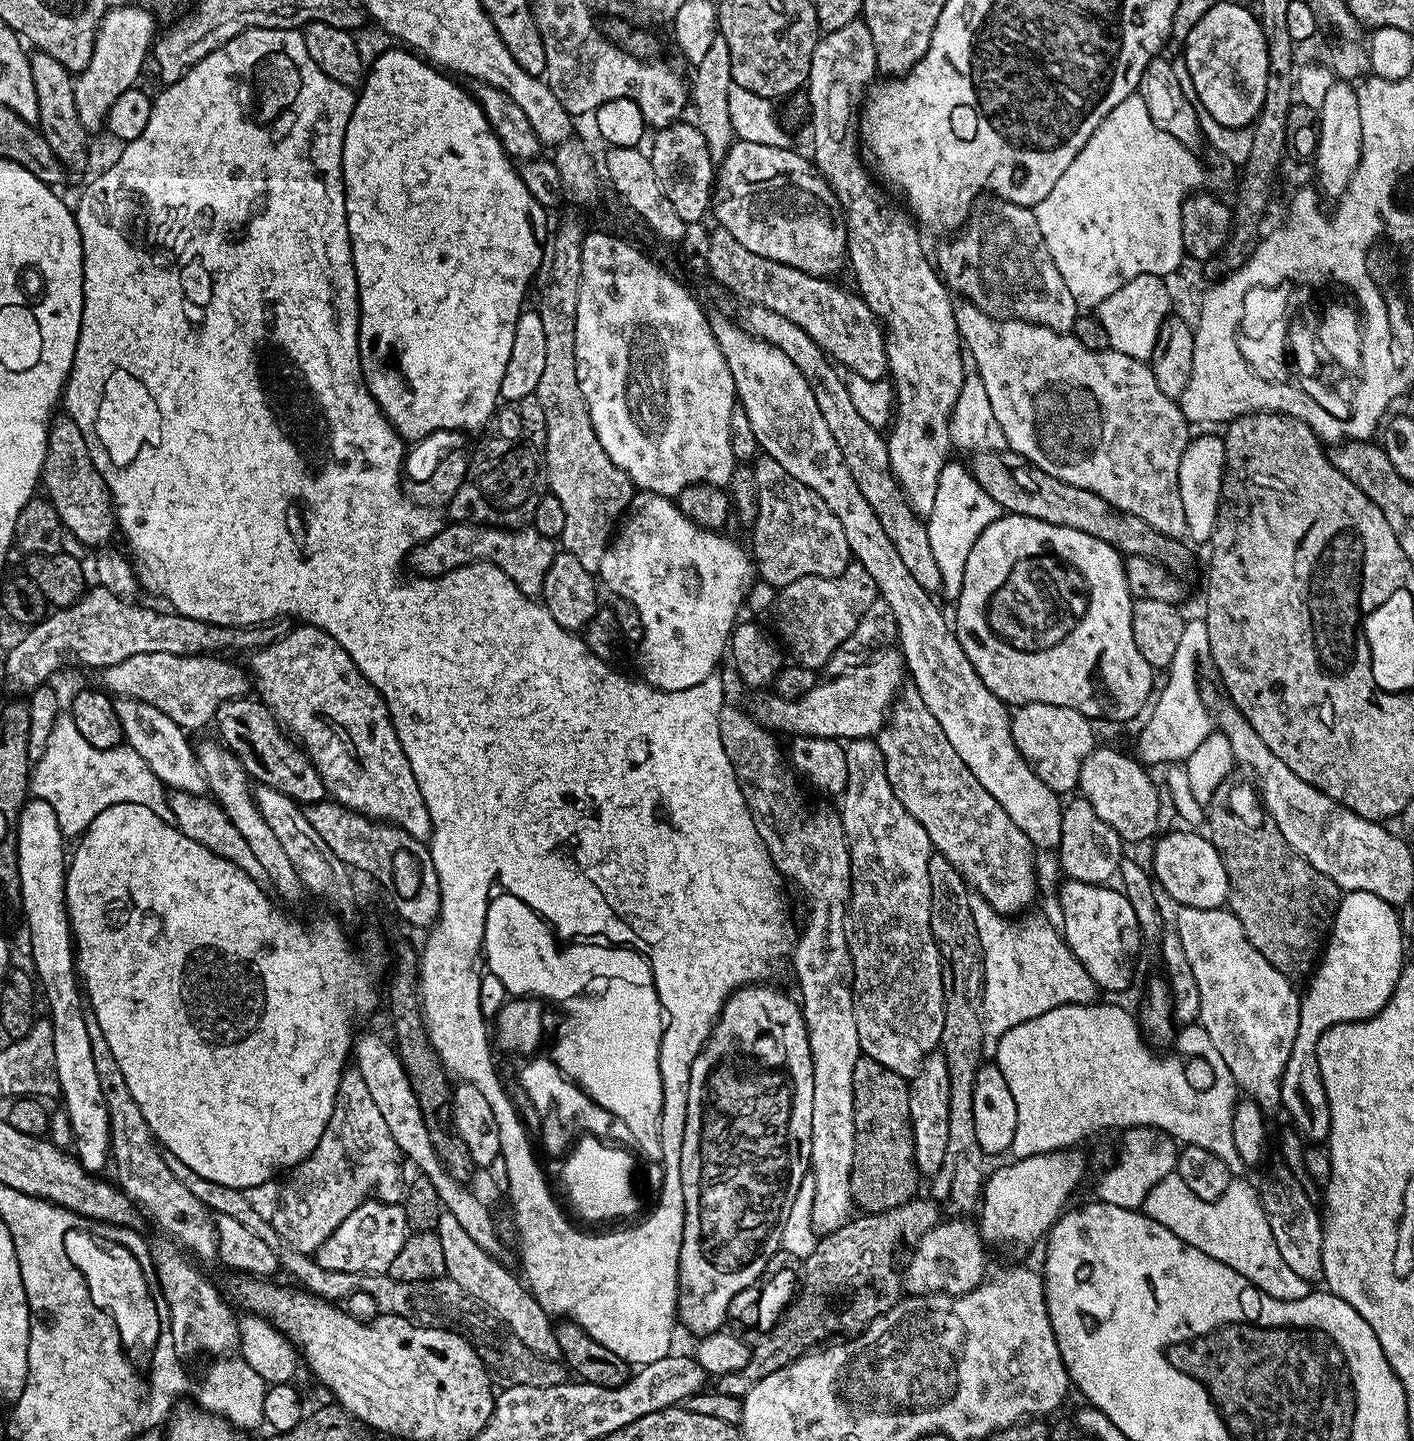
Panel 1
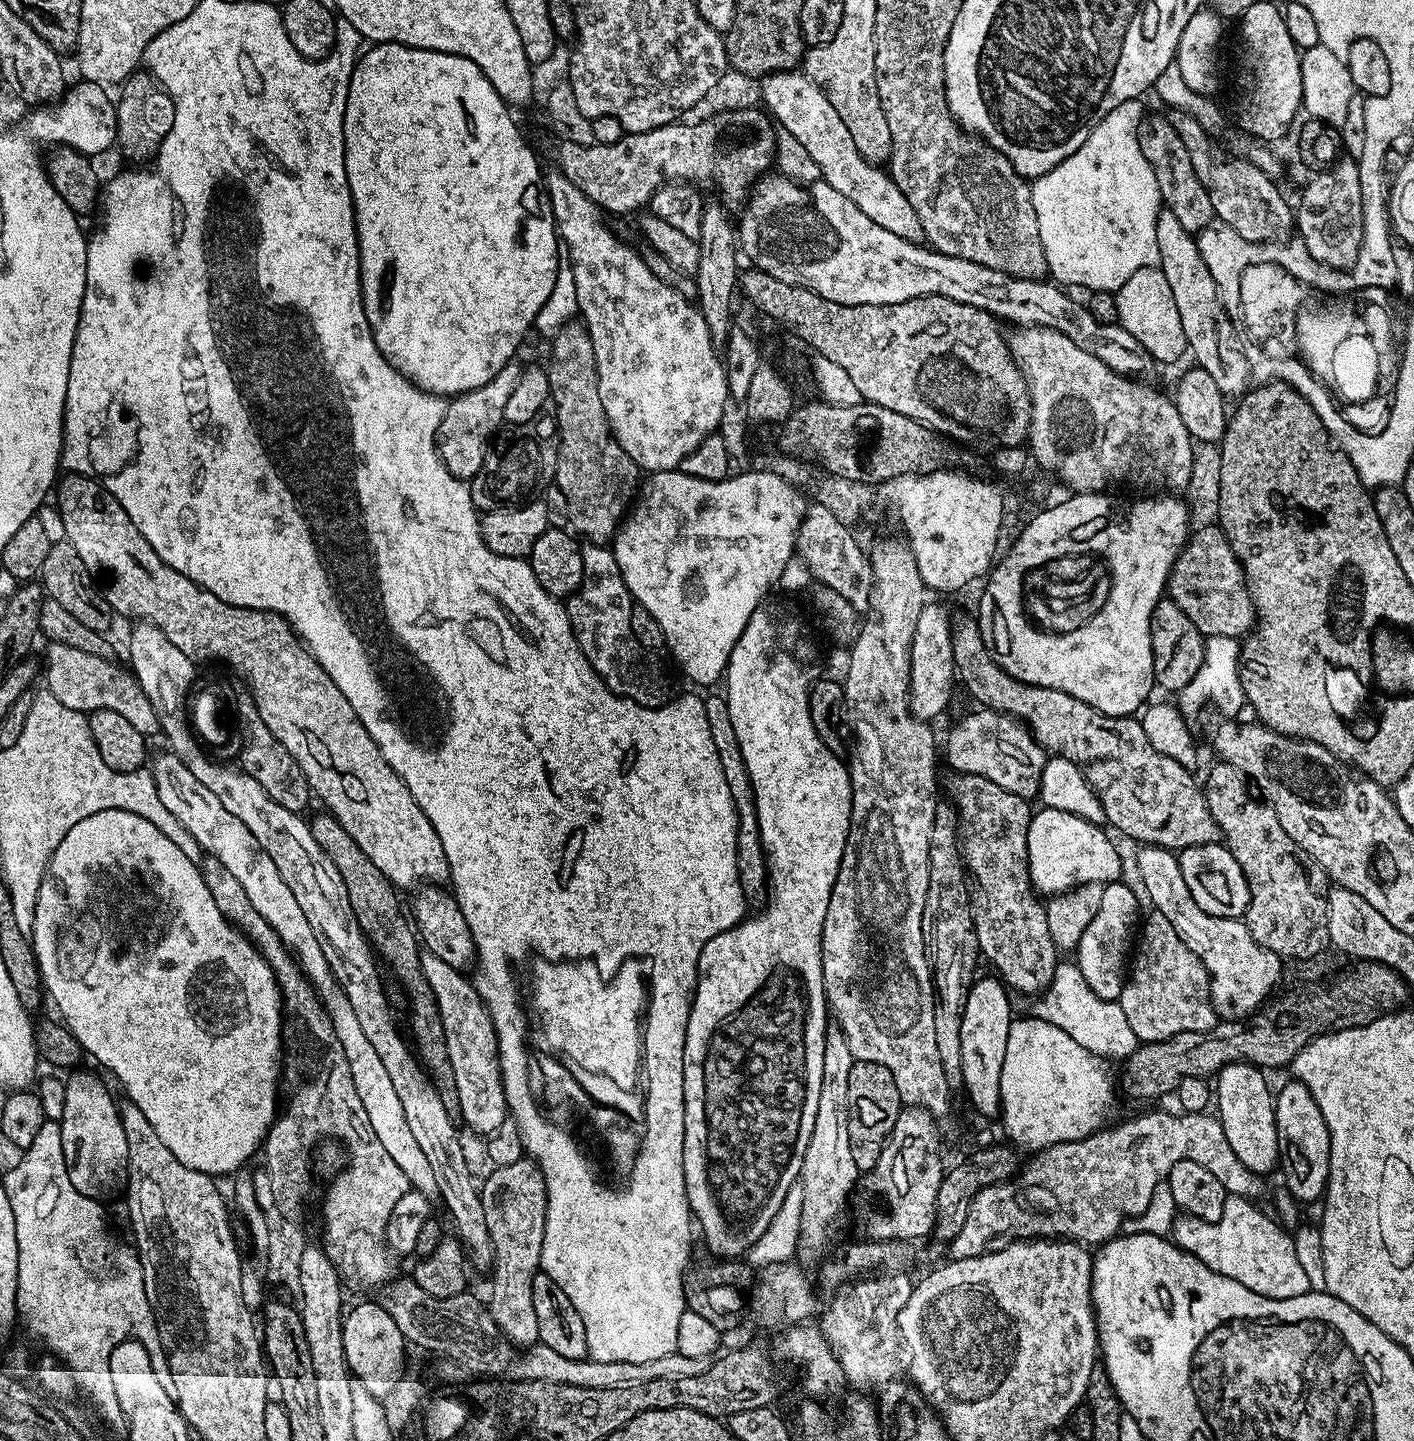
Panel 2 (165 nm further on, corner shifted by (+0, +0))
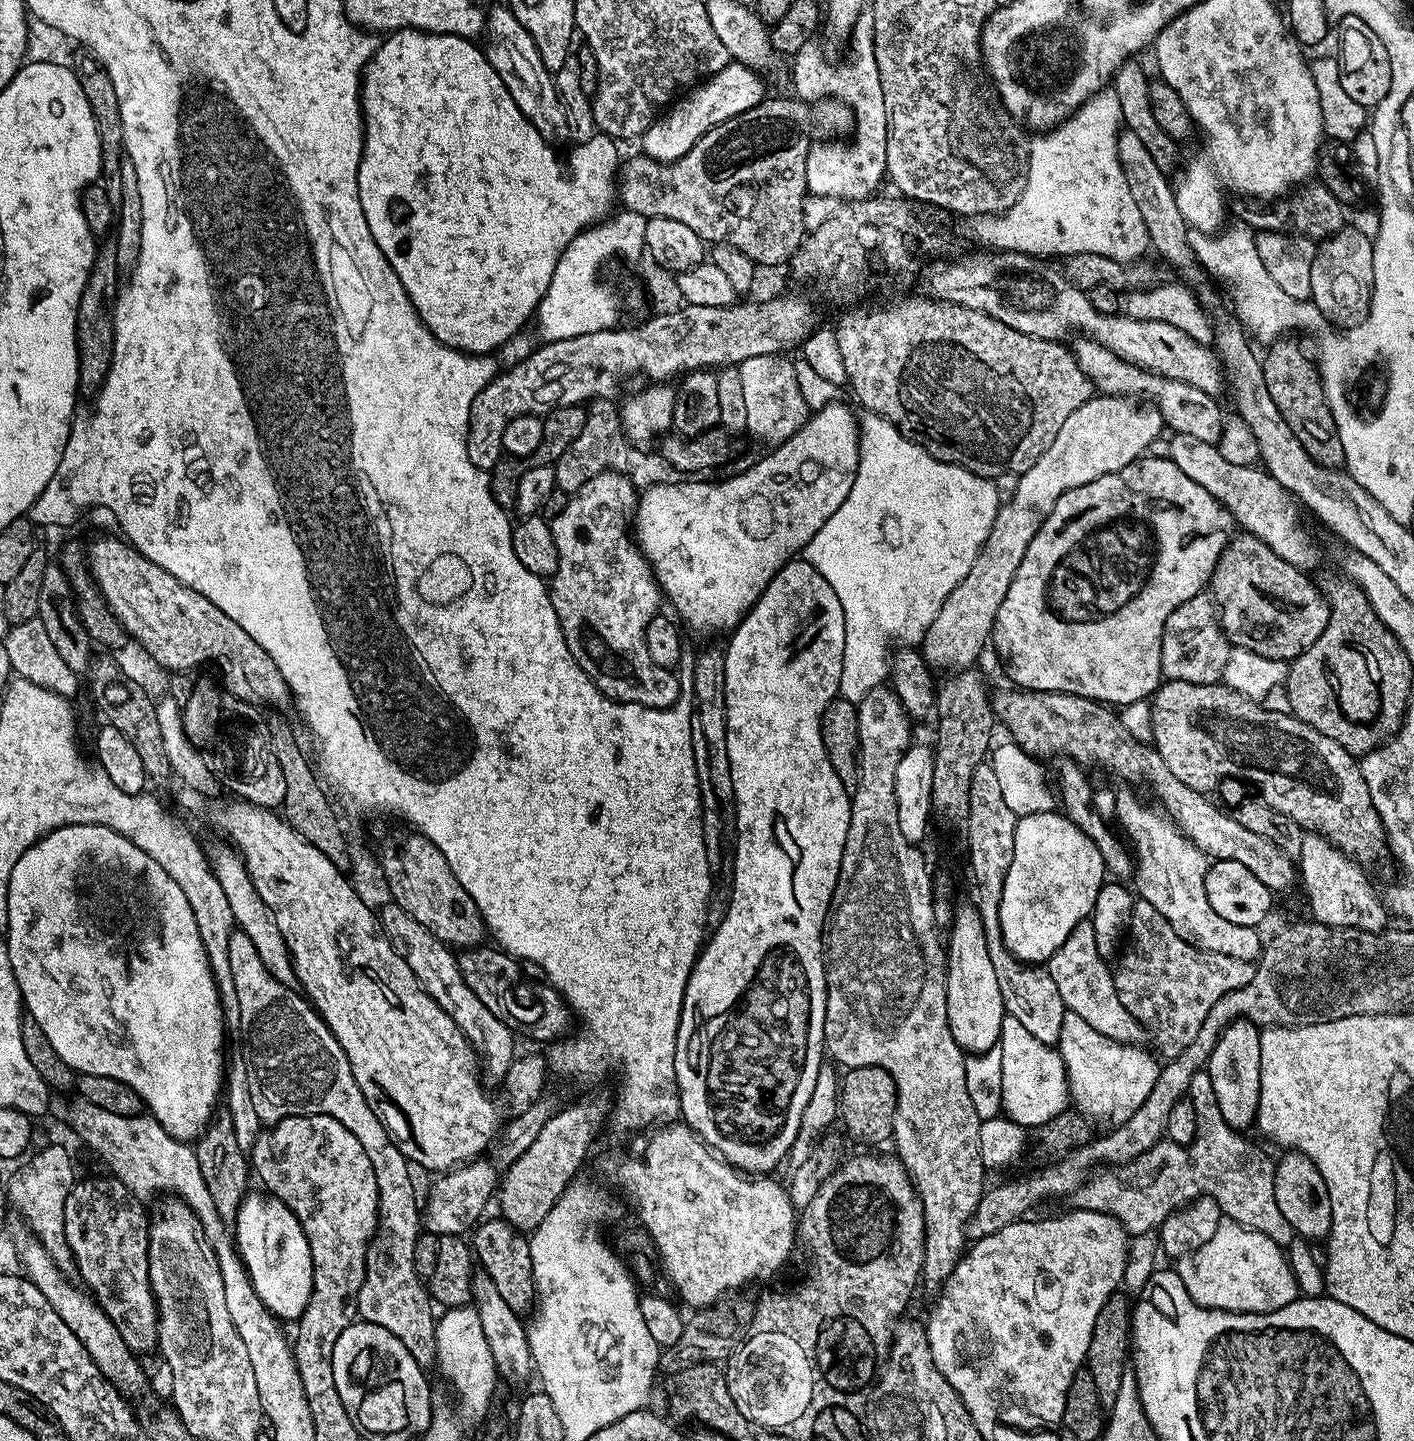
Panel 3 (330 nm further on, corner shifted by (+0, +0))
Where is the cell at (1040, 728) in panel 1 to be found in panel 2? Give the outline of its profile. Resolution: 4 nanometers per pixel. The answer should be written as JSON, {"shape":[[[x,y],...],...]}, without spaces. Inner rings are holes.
{"shape":[[[977,707],[975,711],[962,717],[948,732],[948,745],[945,748],[943,745],[942,752],[948,755],[951,771],[981,776],[1016,796],[1035,797],[1040,790],[1040,776],[1046,761],[1040,743],[1015,716],[1005,716],[993,708]]]}

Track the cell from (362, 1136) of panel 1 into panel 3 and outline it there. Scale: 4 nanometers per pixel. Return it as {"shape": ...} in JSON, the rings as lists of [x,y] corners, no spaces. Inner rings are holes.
{"shape":[[[233,930],[230,934],[230,974],[234,974],[234,990],[238,994],[238,1010],[240,1011],[239,1031],[244,1031],[244,1044],[248,1047],[246,1051],[246,1063],[248,1065],[248,1085],[250,1086],[250,1102],[254,1102],[254,1111],[258,1113],[261,1125],[275,1126],[277,1122],[286,1116],[333,1116],[338,1122],[342,1122],[342,1126],[346,1126],[346,1130],[350,1130],[354,1134],[354,1138],[358,1138],[358,1142],[362,1142],[362,1146],[368,1152],[370,1162],[376,1168],[376,1181],[378,1182],[378,1194],[380,1195],[380,1219],[376,1222],[376,1235],[372,1237],[371,1244],[368,1245],[368,1253],[366,1254],[366,1274],[364,1275],[364,1285],[356,1299],[356,1311],[359,1319],[365,1324],[373,1324],[374,1326],[382,1326],[386,1330],[390,1330],[390,1334],[394,1334],[394,1338],[398,1338],[406,1346],[406,1350],[410,1350],[410,1354],[419,1362],[421,1368],[428,1370],[436,1364],[436,1321],[437,1317],[432,1316],[433,1301],[430,1299],[425,1281],[418,1278],[418,1274],[414,1270],[414,1246],[416,1240],[420,1237],[422,1231],[422,1208],[416,1202],[414,1189],[409,1181],[409,1175],[406,1174],[408,1160],[400,1151],[397,1143],[392,1138],[392,1133],[384,1127],[384,1123],[374,1114],[372,1107],[366,1102],[366,1098],[362,1094],[362,1090],[358,1090],[358,1082],[354,1082],[354,1074],[350,1070],[350,1062],[346,1058],[346,1054],[342,1050],[342,1046],[334,1038],[334,1034],[328,1029],[328,1023],[320,1016],[320,1013],[312,1006],[311,1003],[299,991],[297,993],[295,987],[283,984],[280,980],[274,978],[274,974],[270,974],[270,970],[266,970],[266,966],[262,962],[262,958],[258,958],[258,950],[254,950],[254,942],[250,942],[250,938],[245,932]]]}

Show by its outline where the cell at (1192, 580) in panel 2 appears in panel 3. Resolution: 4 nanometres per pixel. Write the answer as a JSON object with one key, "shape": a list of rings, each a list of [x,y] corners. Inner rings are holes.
{"shape":[[[1246,531],[1233,535],[1214,566],[1214,574],[1210,581],[1210,595],[1216,607],[1222,613],[1224,633],[1233,648],[1254,650],[1254,654],[1262,654],[1262,658],[1274,658],[1291,662],[1297,660],[1326,630],[1326,622],[1332,613],[1328,609],[1328,600],[1323,591],[1311,580],[1309,573],[1302,568],[1295,568],[1286,558],[1278,558],[1266,542],[1252,536]]]}

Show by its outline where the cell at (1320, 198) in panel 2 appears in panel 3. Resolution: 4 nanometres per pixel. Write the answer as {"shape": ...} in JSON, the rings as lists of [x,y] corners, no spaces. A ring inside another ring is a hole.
{"shape":[[[1349,226],[1339,228],[1333,236],[1319,241],[1316,257],[1310,266],[1310,290],[1312,291],[1310,299],[1318,311],[1324,315],[1324,319],[1333,325],[1351,325],[1368,313],[1368,307],[1372,301],[1372,291],[1374,290],[1373,243],[1372,238],[1360,234],[1358,230]]]}

